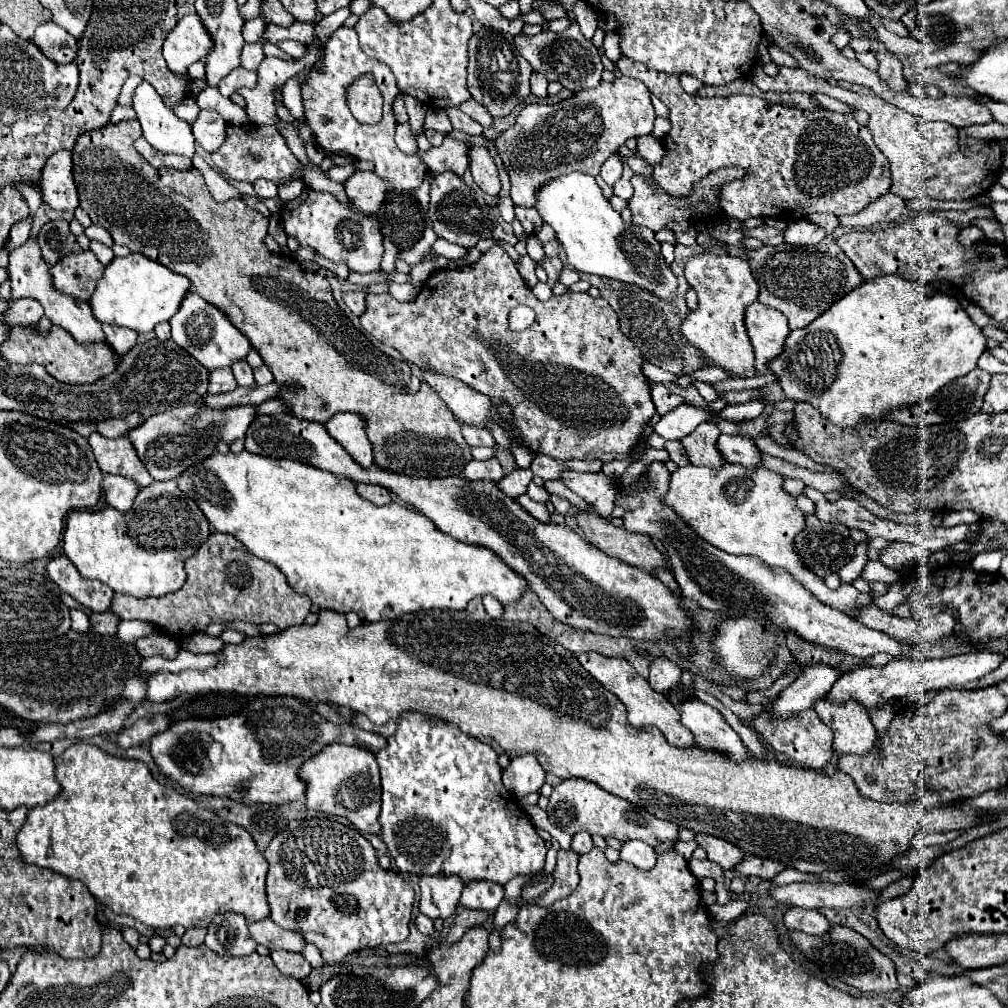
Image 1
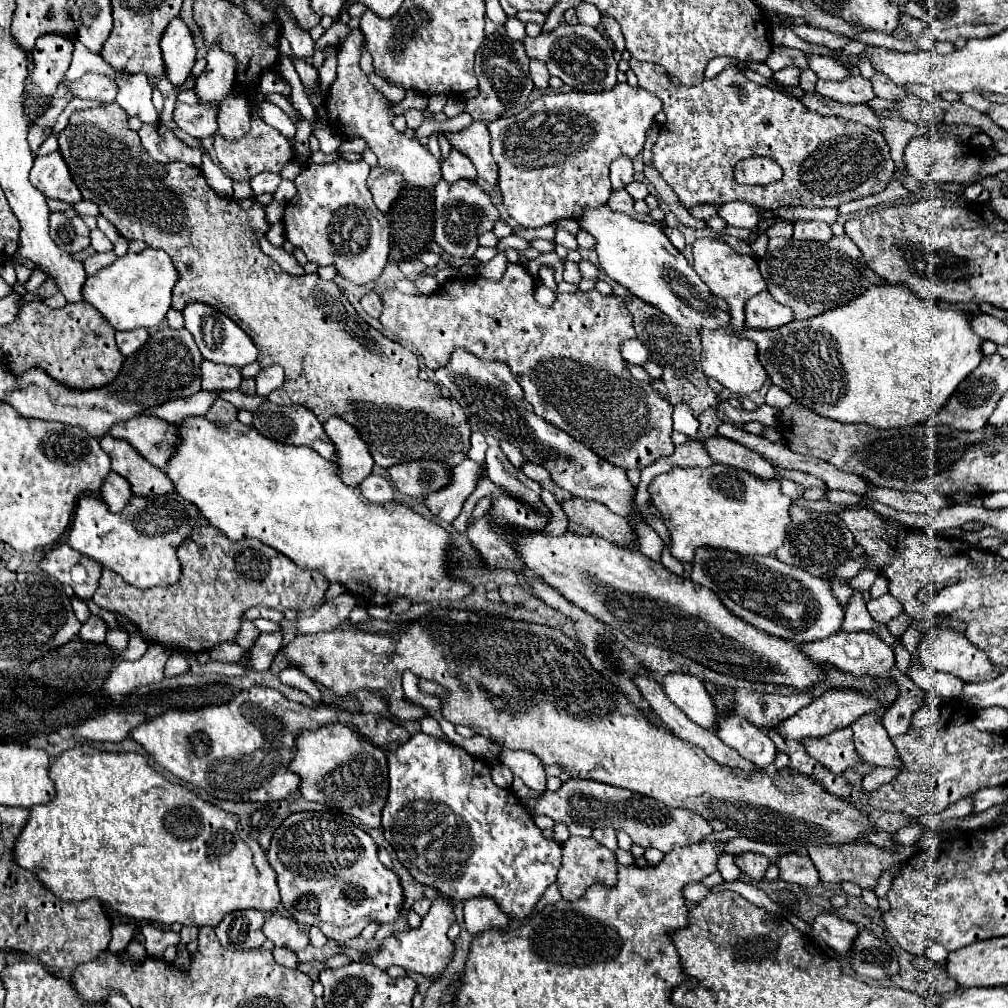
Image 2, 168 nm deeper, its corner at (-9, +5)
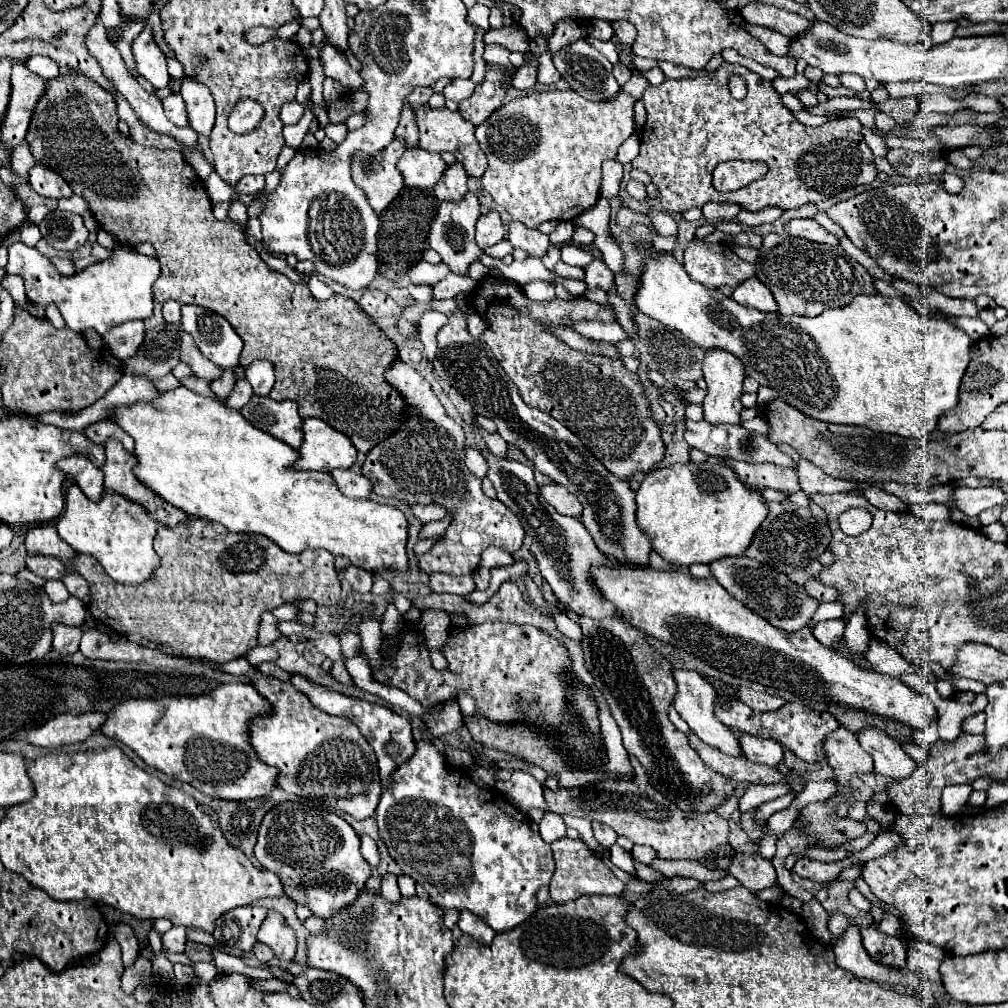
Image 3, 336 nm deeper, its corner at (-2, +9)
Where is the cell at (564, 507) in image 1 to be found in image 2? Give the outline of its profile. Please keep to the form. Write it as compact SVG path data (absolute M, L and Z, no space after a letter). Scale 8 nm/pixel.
M527 462L527 464L523 466L523 472L525 472L529 478L533 478L533 480L541 482L543 486L551 486L551 484L553 484L553 478L551 478L551 474L549 474L549 472L547 472L543 466L539 466L539 464Z

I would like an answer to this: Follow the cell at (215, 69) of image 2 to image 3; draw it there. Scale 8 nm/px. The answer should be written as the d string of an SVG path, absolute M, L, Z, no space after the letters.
M182 80L180 96L186 102L190 128L198 136L210 136L214 126L214 98L210 90L192 80Z

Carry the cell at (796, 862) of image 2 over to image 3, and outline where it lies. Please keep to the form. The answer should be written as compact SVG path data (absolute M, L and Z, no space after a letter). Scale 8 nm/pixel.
M852 856L844 858L844 860L838 860L838 862L818 862L818 860L812 860L812 858L800 858L794 866L794 872L802 878L808 878L812 882L818 882L818 884L832 884L838 880L840 872L844 868L848 868L852 862Z

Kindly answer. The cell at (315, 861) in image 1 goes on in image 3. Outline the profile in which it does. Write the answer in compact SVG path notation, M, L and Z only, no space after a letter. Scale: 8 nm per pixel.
M310 802L274 806L260 822L254 854L266 870L284 882L284 892L296 904L306 904L312 914L324 920L354 902L372 872L360 854L360 838L354 828L338 814L320 810Z

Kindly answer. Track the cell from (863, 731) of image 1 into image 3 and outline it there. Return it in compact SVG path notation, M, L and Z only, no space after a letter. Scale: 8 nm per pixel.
M866 728L858 732L858 742L874 758L876 774L900 780L908 778L916 768L916 762L902 750L902 746L878 728Z

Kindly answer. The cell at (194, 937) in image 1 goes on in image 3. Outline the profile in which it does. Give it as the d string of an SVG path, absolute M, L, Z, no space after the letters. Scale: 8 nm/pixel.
M172 926L166 934L162 934L162 946L164 950L172 954L182 954L186 944L186 928L184 926Z

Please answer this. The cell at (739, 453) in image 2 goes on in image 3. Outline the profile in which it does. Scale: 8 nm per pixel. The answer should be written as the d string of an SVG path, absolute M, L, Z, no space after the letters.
M724 460L742 480L752 486L772 488L790 496L800 490L798 472L794 468L782 468L776 464L744 464L744 462L728 462Z

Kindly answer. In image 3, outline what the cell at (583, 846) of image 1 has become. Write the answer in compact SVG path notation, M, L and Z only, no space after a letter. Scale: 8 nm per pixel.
M592 822L592 832L594 832L594 838L596 838L604 848L612 846L612 844L616 842L616 838L618 838L618 834L616 834L610 826L600 824L600 822Z

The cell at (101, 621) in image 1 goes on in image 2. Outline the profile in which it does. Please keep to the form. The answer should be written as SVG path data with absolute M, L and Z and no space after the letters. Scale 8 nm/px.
M89 616L87 622L81 626L79 638L87 640L87 642L103 642L105 634L107 634L107 622L99 616Z

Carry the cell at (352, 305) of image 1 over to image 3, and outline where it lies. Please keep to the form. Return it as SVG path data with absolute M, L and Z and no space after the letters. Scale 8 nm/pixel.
M364 290L360 306L370 318L390 318L402 314L402 308L382 290Z

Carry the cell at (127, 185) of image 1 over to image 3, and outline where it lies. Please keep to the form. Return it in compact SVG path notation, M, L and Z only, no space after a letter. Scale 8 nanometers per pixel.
M68 72L68 74L58 74L54 76L52 80L48 80L48 86L42 94L42 98L36 102L36 108L32 112L32 120L30 120L30 126L28 126L28 134L26 134L26 142L30 144L30 150L32 150L32 156L38 164L54 170L56 174L60 174L74 190L74 194L82 196L88 206L90 206L90 212L92 216L96 218L96 222L100 224L102 230L106 230L108 234L112 234L116 238L116 242L120 246L126 246L126 248L134 248L136 244L140 242L150 242L156 252L158 252L158 260L160 260L160 278L156 280L156 284L152 286L154 290L154 300L164 304L168 300L176 300L180 304L196 304L196 306L202 306L202 308L208 308L220 316L224 316L232 328L238 332L238 336L244 340L244 350L240 354L240 364L242 366L248 366L252 364L254 360L268 360L274 364L274 374L276 374L276 384L274 388L270 390L270 398L274 400L294 400L298 404L298 412L300 412L300 418L320 418L324 422L328 422L332 428L344 432L352 444L356 446L358 452L368 452L376 442L382 442L388 434L394 434L396 432L396 426L400 424L400 418L402 418L402 410L404 410L404 400L400 400L400 394L396 394L396 390L392 390L388 386L388 382L384 382L384 370L386 366L392 366L392 362L398 358L398 348L396 344L374 324L368 320L368 316L362 312L360 304L350 300L350 298L344 298L342 294L334 294L332 298L328 298L328 302L318 302L306 284L292 284L290 278L286 278L284 274L276 272L276 270L270 270L266 266L266 262L258 256L258 252L254 250L254 246L248 244L244 232L240 230L240 226L236 222L232 222L230 218L220 222L214 218L212 214L212 204L210 204L210 198L204 190L204 184L202 180L196 176L196 172L192 170L192 166L186 164L182 152L178 150L168 150L168 148L150 148L150 146L142 146L142 144L136 144L130 136L124 136L120 134L118 130L118 118L116 118L116 102L112 98L112 94L108 94L98 82L86 78L82 72Z

